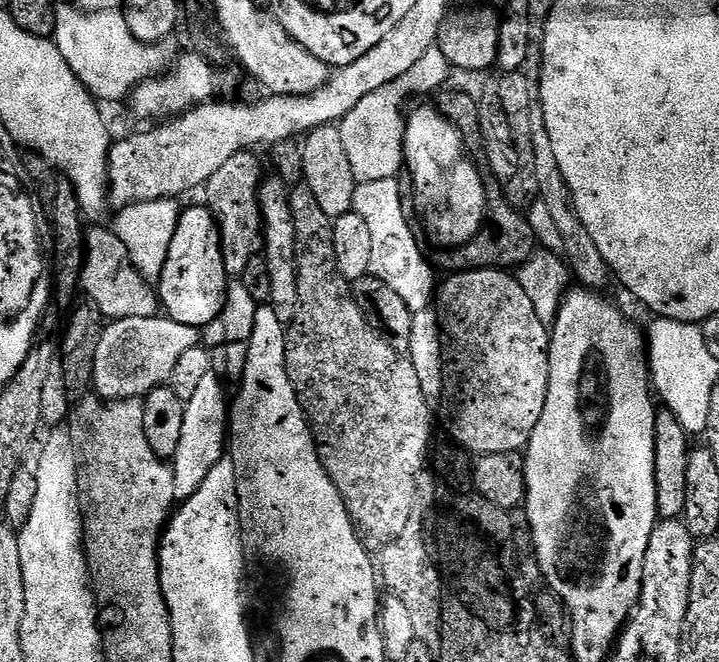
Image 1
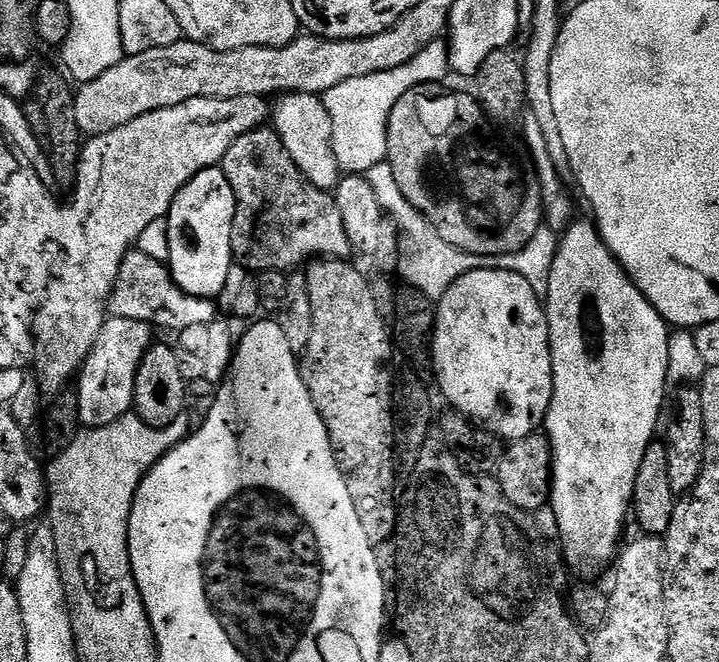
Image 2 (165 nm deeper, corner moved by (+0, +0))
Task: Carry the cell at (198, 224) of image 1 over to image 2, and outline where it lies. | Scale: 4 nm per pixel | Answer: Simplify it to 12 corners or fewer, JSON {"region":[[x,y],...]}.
{"region":[[223,167],[174,198],[168,271],[186,294],[219,297],[236,195]]}

